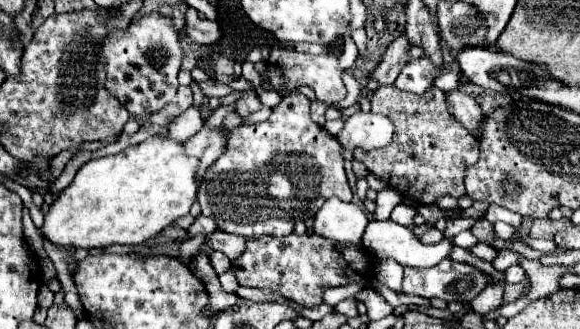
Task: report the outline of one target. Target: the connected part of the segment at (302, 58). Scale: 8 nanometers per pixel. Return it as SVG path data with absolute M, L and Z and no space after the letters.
M273 47L267 59L267 79L275 89L277 87L295 89L299 85L309 85L315 91L317 99L329 105L337 105L347 95L341 75L343 75L343 69L339 67L339 59L335 55L309 55L309 53L299 53L285 47Z

